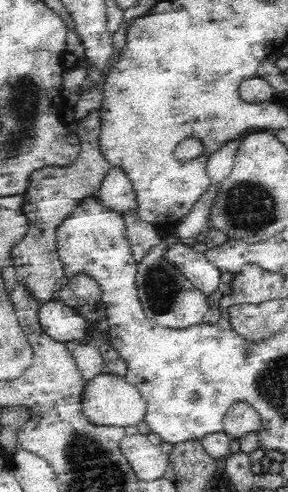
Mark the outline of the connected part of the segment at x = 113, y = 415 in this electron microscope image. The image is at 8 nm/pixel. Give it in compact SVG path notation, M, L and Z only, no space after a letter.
M101 372L91 379L84 380L80 401L83 415L89 418L91 423L127 427L137 426L144 420L146 414L146 401L141 397L137 388L127 382L124 376Z

